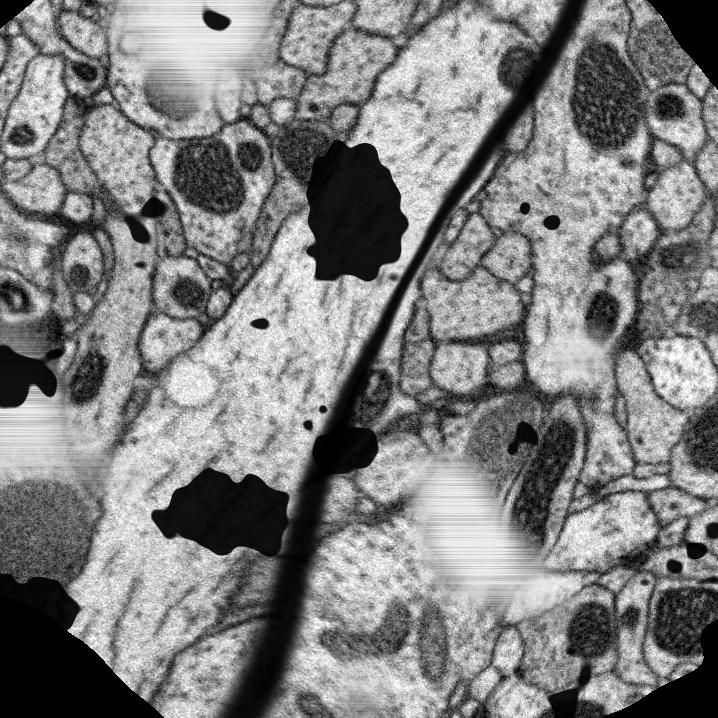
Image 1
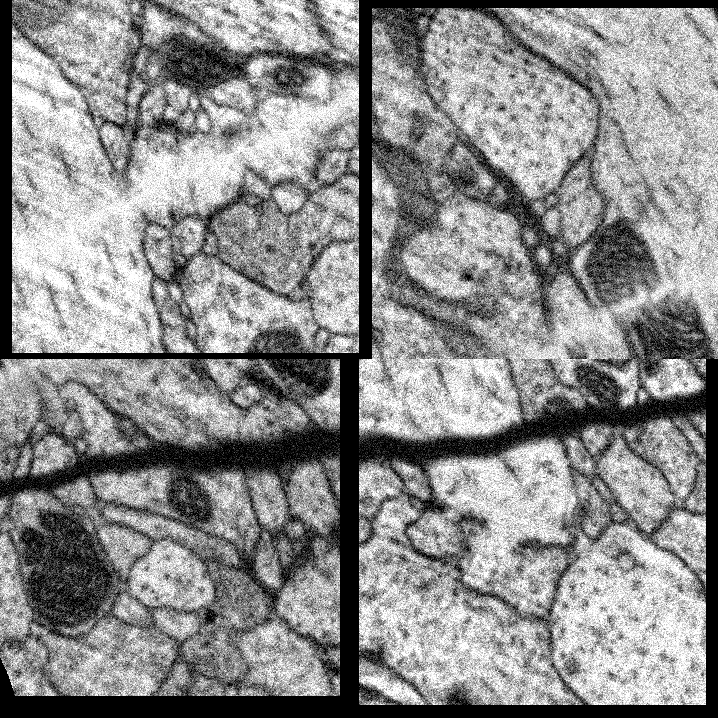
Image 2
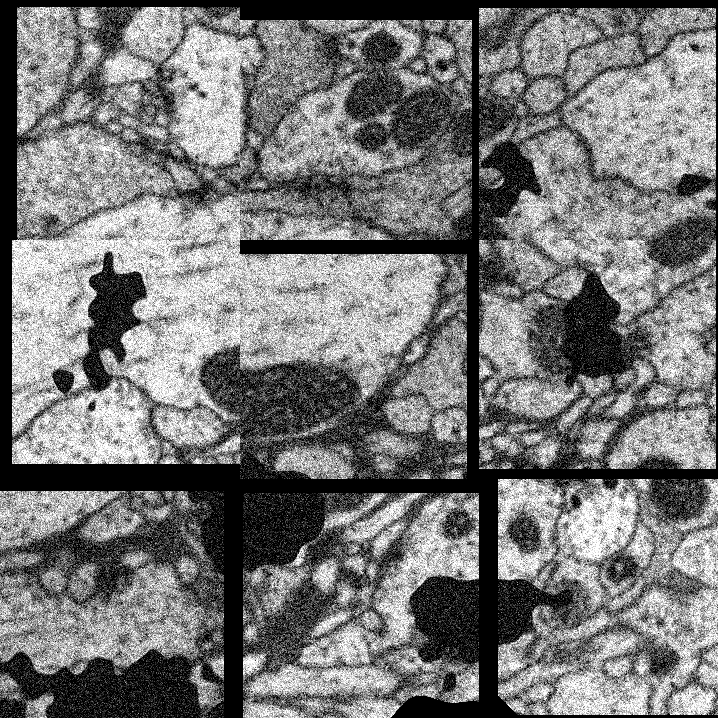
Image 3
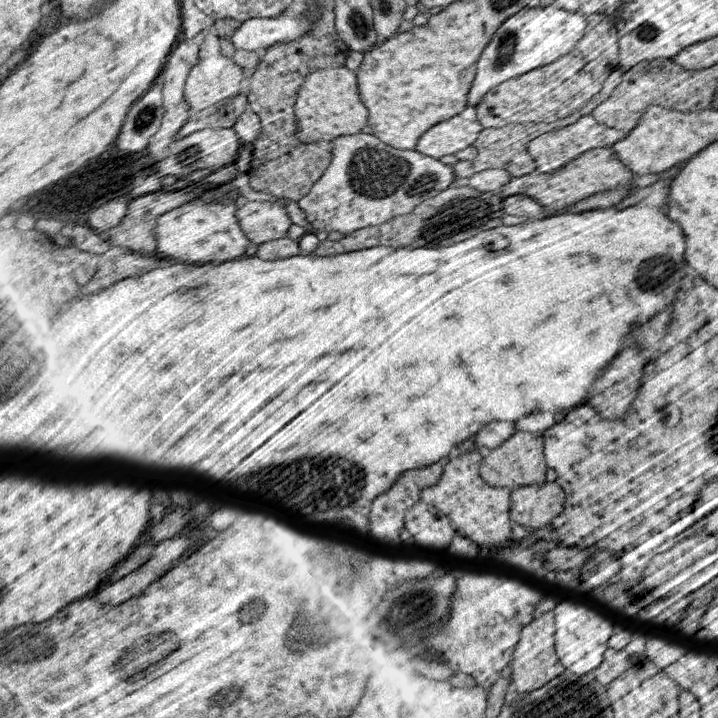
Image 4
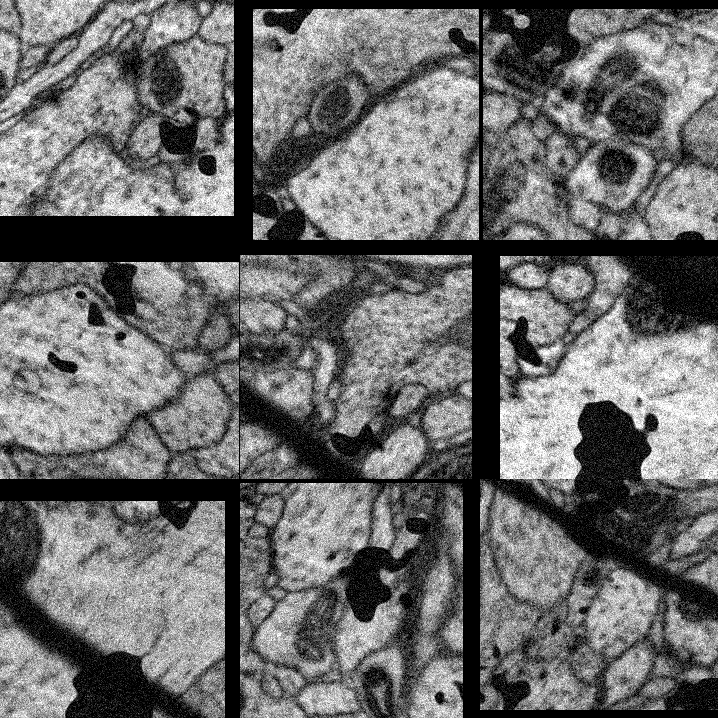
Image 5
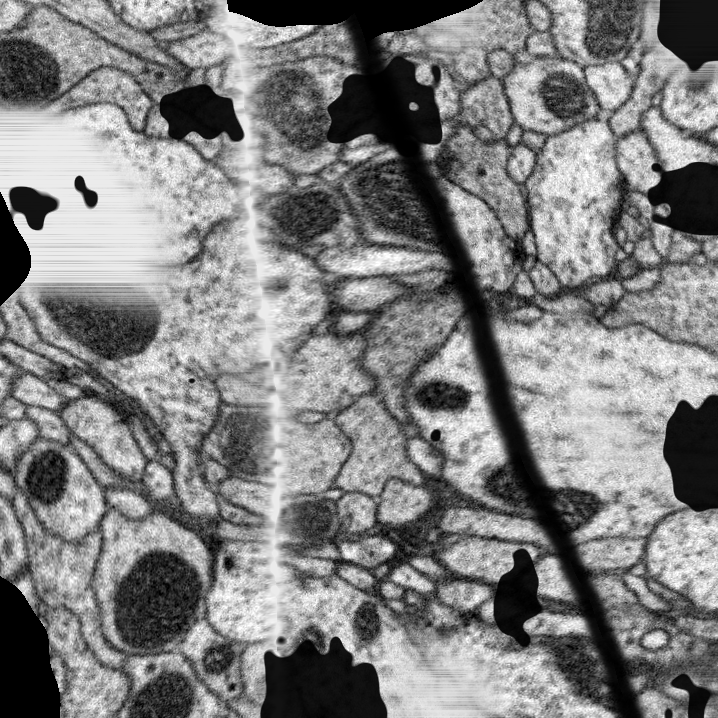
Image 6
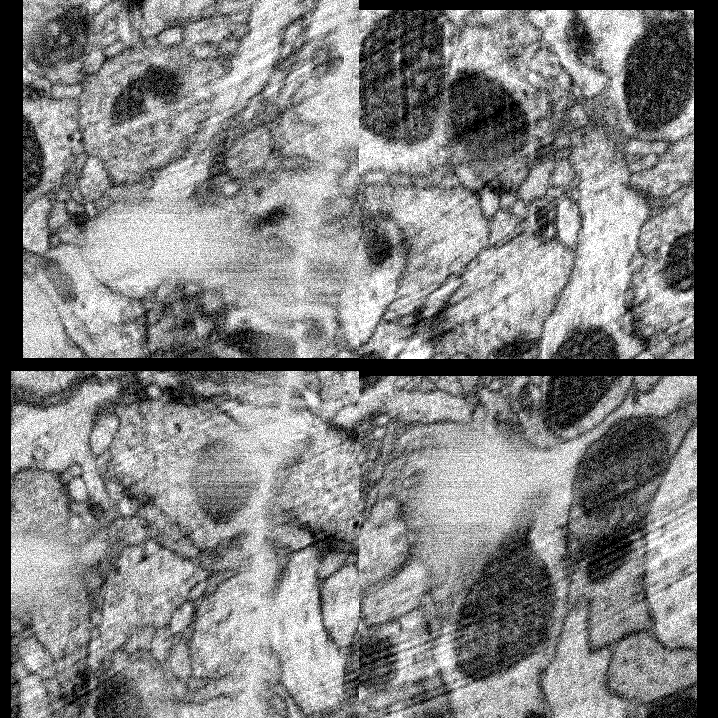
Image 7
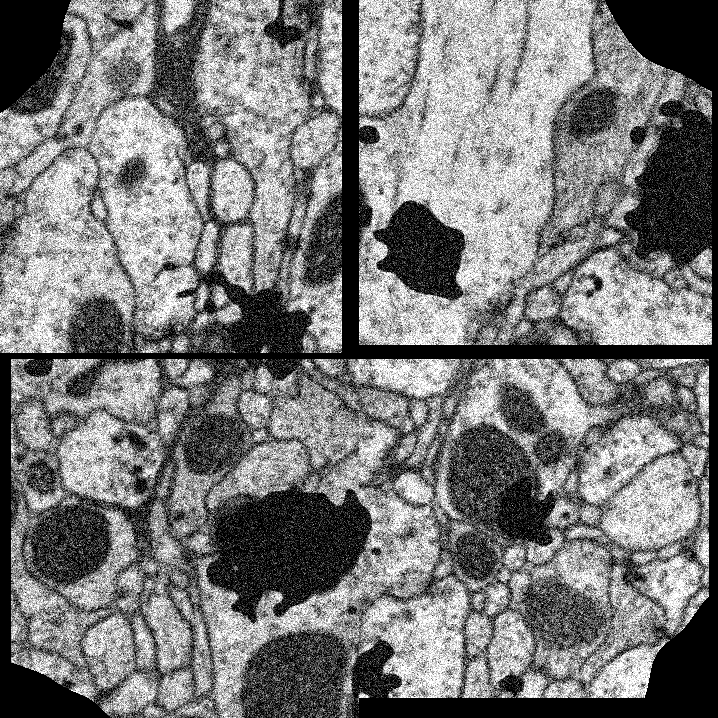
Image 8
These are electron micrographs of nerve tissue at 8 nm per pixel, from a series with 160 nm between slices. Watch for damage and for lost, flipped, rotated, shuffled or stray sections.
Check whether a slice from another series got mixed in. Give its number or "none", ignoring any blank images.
7

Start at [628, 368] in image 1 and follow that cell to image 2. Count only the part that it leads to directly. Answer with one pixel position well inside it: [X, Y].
[122, 544]

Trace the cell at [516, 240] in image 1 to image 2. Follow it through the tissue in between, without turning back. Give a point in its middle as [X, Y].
[308, 494]

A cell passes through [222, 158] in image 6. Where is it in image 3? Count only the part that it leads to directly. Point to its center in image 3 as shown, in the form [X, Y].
[544, 95]

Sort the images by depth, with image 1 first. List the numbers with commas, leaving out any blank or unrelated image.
1, 4, 2, 5, 3, 6, 8

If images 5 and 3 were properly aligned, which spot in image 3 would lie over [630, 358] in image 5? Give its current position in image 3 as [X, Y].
[359, 339]

